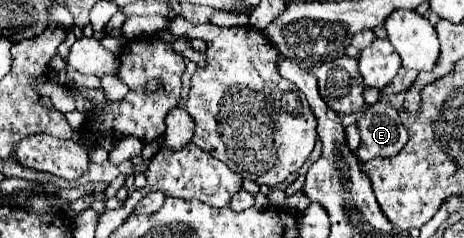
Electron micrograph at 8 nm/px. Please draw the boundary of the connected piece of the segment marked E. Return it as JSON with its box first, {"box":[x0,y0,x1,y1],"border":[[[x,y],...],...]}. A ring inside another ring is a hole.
{"box":[357,99,407,163],"border":[[[379,99],[375,105],[367,107],[357,125],[361,131],[357,157],[363,163],[377,157],[393,157],[407,143],[407,131],[399,119],[399,113],[387,99]]]}

